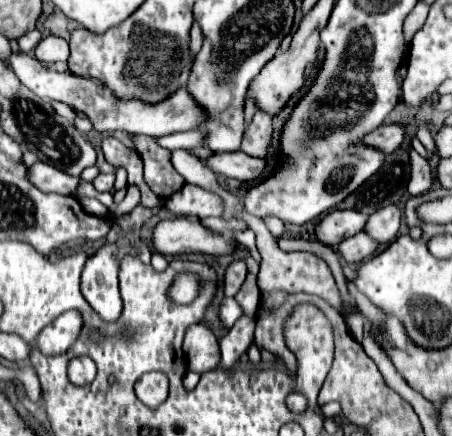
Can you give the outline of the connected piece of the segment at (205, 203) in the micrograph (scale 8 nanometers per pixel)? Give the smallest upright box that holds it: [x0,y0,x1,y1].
[164,184,224,220]

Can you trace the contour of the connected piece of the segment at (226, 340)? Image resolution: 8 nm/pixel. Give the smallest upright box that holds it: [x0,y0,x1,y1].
[220,320,256,370]

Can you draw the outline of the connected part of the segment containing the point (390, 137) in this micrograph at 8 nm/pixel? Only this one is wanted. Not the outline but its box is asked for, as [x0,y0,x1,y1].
[364,124,406,154]

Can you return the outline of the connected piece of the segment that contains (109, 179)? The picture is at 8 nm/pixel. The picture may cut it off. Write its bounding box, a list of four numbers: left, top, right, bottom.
[94,174,114,192]

